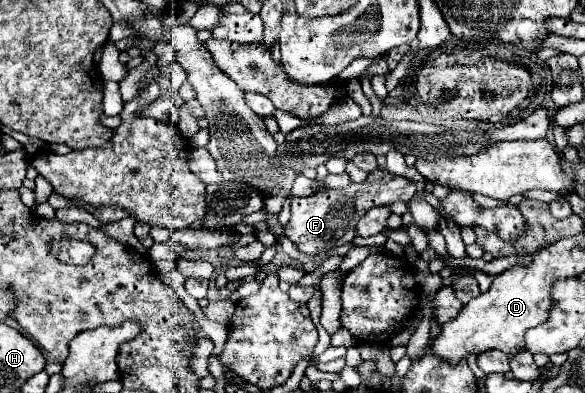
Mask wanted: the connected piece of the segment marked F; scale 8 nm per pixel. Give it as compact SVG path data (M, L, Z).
M375 170L361 184L349 184L345 188L323 188L311 196L291 198L291 220L285 226L285 236L305 254L313 256L327 252L335 246L349 244L357 238L357 222L373 206L393 204L397 200L409 202L415 194L415 184L403 176L393 176L385 170Z

